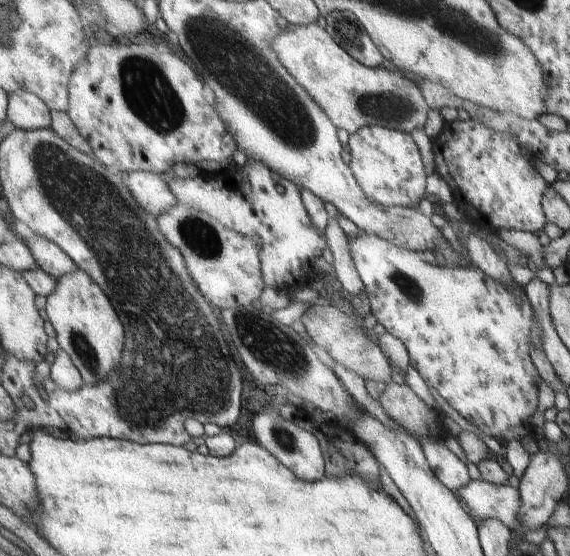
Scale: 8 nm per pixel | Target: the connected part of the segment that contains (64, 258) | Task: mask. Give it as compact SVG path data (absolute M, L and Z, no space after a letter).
M34 234L33 238L24 238L23 240L30 246L40 268L58 281L80 271L79 265L53 241L37 234Z

